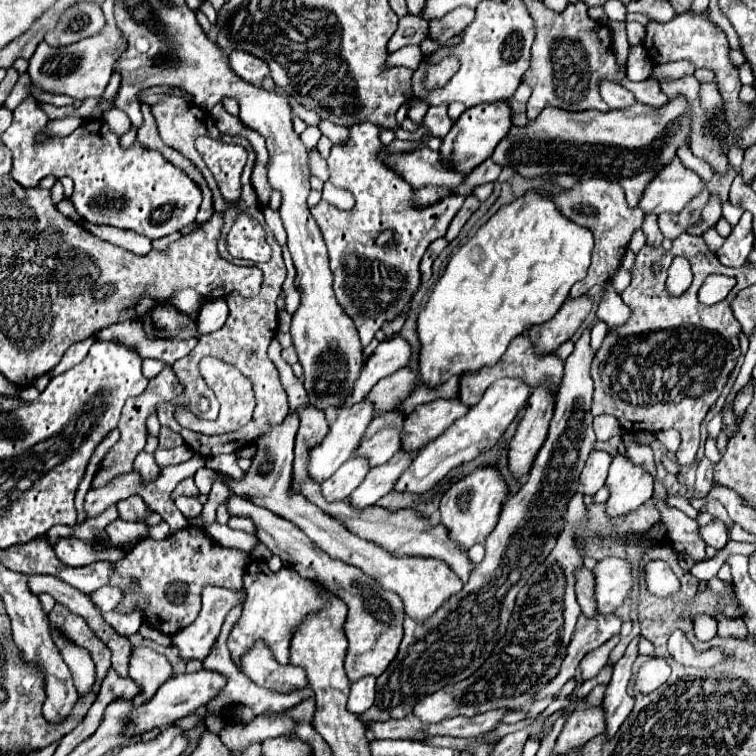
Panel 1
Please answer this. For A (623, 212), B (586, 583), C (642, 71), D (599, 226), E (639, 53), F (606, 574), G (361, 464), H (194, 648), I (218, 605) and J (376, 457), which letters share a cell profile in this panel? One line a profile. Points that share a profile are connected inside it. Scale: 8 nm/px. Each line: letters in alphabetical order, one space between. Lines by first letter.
A D
B
C E
F
G
H I
J

